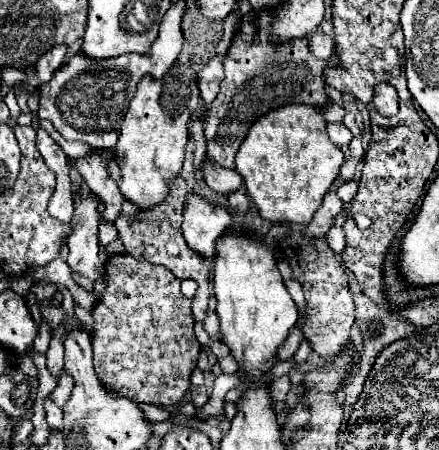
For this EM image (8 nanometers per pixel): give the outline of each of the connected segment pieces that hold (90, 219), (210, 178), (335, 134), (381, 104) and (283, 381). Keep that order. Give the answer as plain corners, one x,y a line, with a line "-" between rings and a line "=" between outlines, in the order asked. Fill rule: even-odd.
74,193
74,217
72,217
72,235
68,239
68,265
74,273
87,275
92,281
102,277
104,265
98,259
98,221
100,213
96,211
96,201
=
204,163
202,165
204,171
204,179
206,185
216,191
218,195
230,195
234,191
238,191
244,185
244,179
238,171
234,169
224,169
224,167
216,167
214,163
=
328,123
326,131
328,131
330,141
336,143
338,147
346,147
352,141
352,133
344,123
=
380,83
374,88
373,106
384,117
396,115
399,109
396,89
388,83
=
288,375
274,379
274,383
272,383
272,399
284,401
286,395
288,395
288,391
290,391
290,387
292,387
292,381
290,381

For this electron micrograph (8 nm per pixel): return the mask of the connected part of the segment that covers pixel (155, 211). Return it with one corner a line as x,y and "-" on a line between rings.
176,177
172,185
174,187
170,187
168,199
164,199
164,203
158,203
156,207
150,207
148,211
138,211
132,217
118,215
118,219
114,221
114,227
118,229
118,235
128,255
132,255
138,261
150,261
150,263
164,265
178,279
194,279
200,285
196,297
192,299
192,313
194,313
195,321
204,321
211,296
209,291
210,267
206,271
206,261
186,245
182,231
180,231
180,219
182,219
182,209
184,209
184,199
188,195
188,187
182,177

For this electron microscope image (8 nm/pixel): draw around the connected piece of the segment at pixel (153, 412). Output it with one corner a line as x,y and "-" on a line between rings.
136,403
140,407
140,411
144,413
144,419
150,421
150,423
156,423
156,421
164,421
170,417
170,413
162,407
156,407
156,405
146,405
146,403

